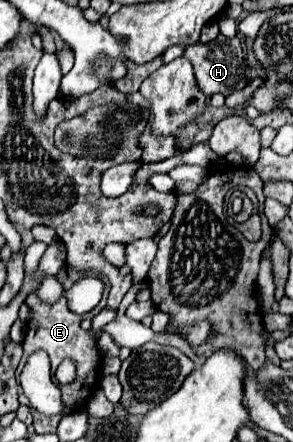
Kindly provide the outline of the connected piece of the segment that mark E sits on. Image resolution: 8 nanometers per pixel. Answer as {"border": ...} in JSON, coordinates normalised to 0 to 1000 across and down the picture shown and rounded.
{"border":[[[106,663],[85,681],[106,699],[106,722],[92,726],[92,749],[85,749],[85,767],[78,767],[78,812],[55,837],[55,853],[65,848],[99,812],[99,803],[126,790],[147,790],[160,794],[174,821],[174,848],[188,867],[188,839],[195,826],[222,812],[222,808],[242,808],[256,821],[263,821],[263,857],[242,867],[242,871],[208,871],[195,867],[208,885],[208,898],[215,898],[215,916],[222,916],[222,930],[242,930],[263,921],[263,912],[290,912],[317,889],[324,889],[324,826],[331,826],[331,857],[338,857],[338,826],[345,826],[345,808],[338,808],[338,790],[331,790],[331,762],[324,758],[304,758],[297,749],[276,744],[276,726],[283,722],[317,722],[331,708],[345,708],[358,699],[358,686],[365,686],[365,667],[352,667],[345,686],[297,713],[263,713],[263,708],[242,708],[229,699],[229,676],[222,667],[201,672],[195,686],[154,686],[126,672],[126,663]]]}

